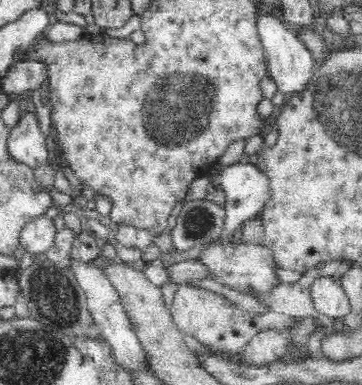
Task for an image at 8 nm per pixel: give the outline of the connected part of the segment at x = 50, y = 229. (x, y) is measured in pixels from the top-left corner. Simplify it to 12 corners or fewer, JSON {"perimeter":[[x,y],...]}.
{"perimeter":[[47,214],[27,222],[20,244],[33,256],[45,253],[56,234]]}

